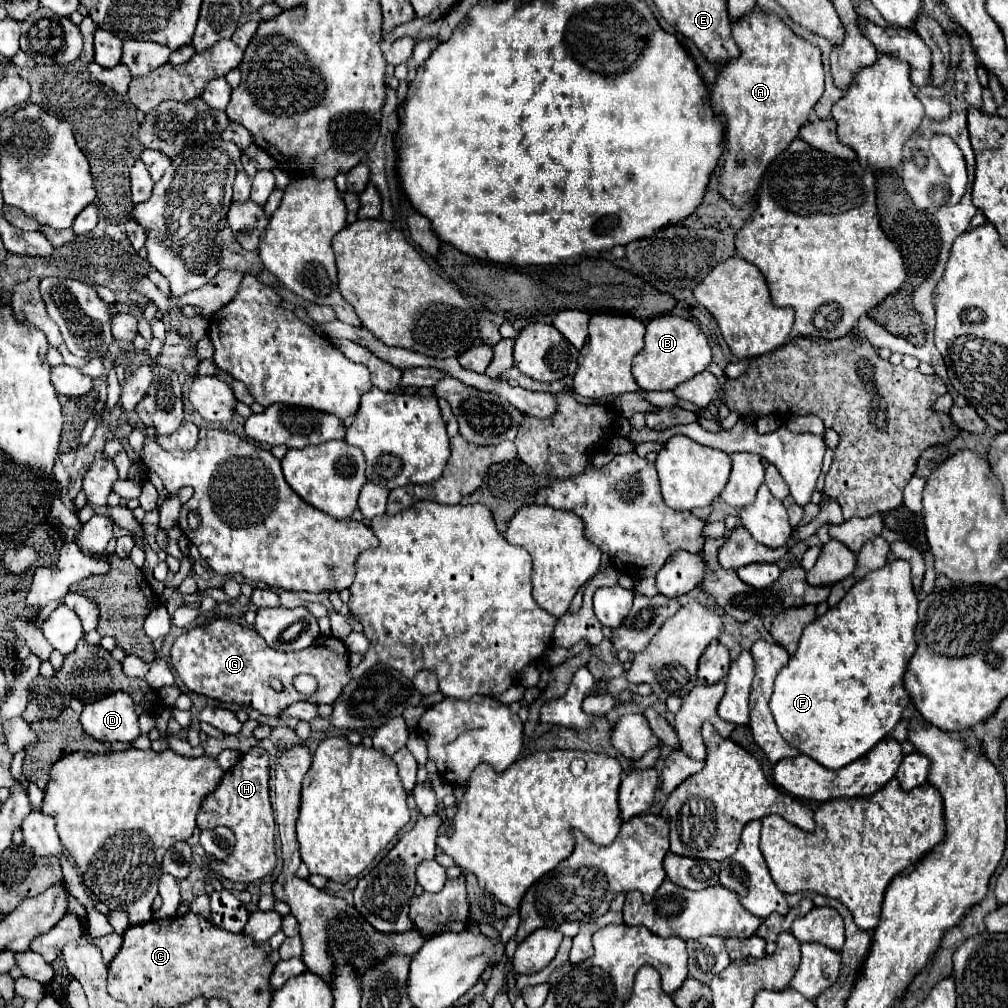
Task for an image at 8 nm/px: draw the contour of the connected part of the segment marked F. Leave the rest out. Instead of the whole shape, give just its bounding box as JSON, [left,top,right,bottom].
[770,559,918,769]

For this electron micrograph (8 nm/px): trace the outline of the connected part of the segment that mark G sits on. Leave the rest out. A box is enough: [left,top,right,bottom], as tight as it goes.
[172,619,352,717]

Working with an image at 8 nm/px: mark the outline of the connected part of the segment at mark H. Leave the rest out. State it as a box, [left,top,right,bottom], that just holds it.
[198,747,276,883]

